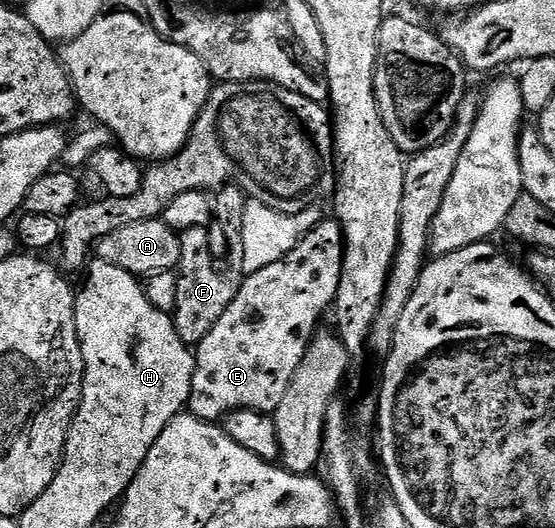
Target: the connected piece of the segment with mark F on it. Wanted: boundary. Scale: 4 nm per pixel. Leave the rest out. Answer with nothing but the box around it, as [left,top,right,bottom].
[173,227,236,347]

